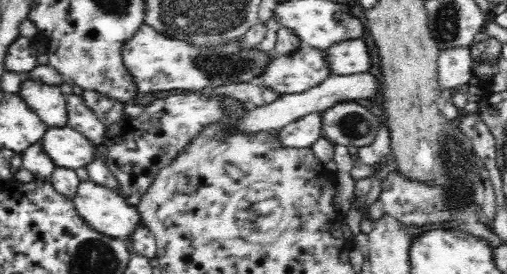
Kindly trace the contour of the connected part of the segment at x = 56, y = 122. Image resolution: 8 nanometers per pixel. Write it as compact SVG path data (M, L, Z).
M22 79L17 94L46 126L63 127L68 124L66 95L61 93L59 86L38 79Z

